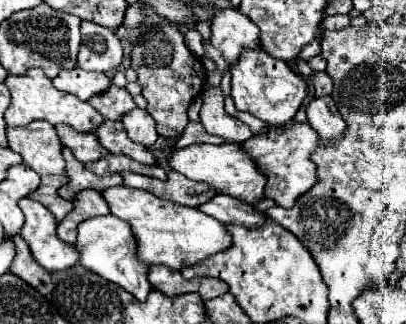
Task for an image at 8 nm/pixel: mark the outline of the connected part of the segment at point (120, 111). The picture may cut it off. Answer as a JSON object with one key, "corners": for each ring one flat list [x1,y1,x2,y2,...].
{"corners":[[112,85,106,93,88,99,88,103,92,103,94,109,100,111,104,119,110,119,110,121,120,121,132,107,136,107,132,101,132,95,126,89,120,89,116,85]]}

